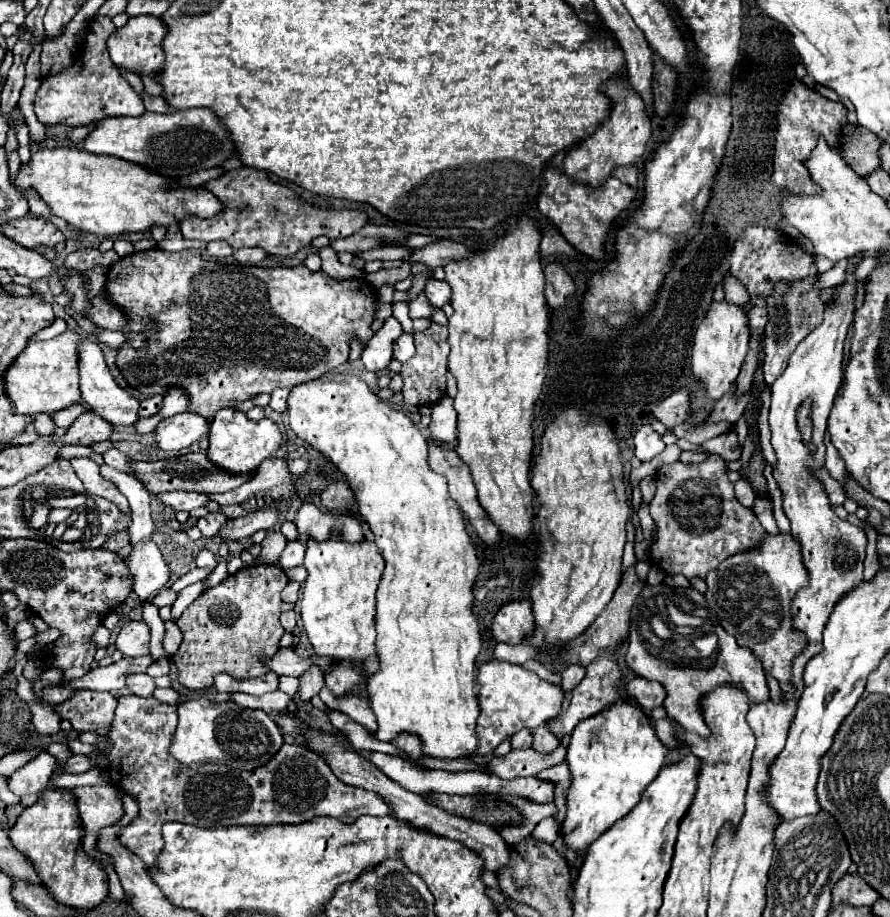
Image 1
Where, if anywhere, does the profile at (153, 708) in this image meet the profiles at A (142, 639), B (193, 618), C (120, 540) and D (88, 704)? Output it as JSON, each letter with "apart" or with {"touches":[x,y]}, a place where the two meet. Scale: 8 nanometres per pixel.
{"A":"apart","B":"apart","C":"apart","D":{"touches":[113,716]}}

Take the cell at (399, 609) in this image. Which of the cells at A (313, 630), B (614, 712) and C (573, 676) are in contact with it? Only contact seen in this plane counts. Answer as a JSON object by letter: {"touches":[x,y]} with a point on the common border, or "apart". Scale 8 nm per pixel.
{"A":{"touches":[375,594]},"B":"apart","C":"apart"}

